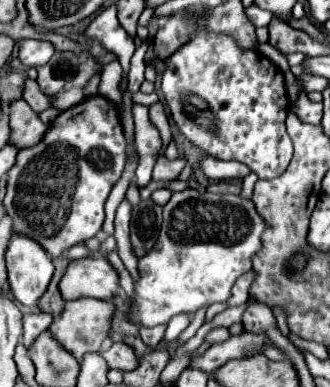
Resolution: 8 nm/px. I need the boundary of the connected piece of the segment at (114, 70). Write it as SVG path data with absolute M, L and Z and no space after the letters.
M113 59L111 63L107 63L103 67L101 83L99 83L99 95L103 95L103 97L111 99L113 103L117 103L117 107L121 111L123 93L119 91L119 81L121 81L121 65L119 65L119 59Z

